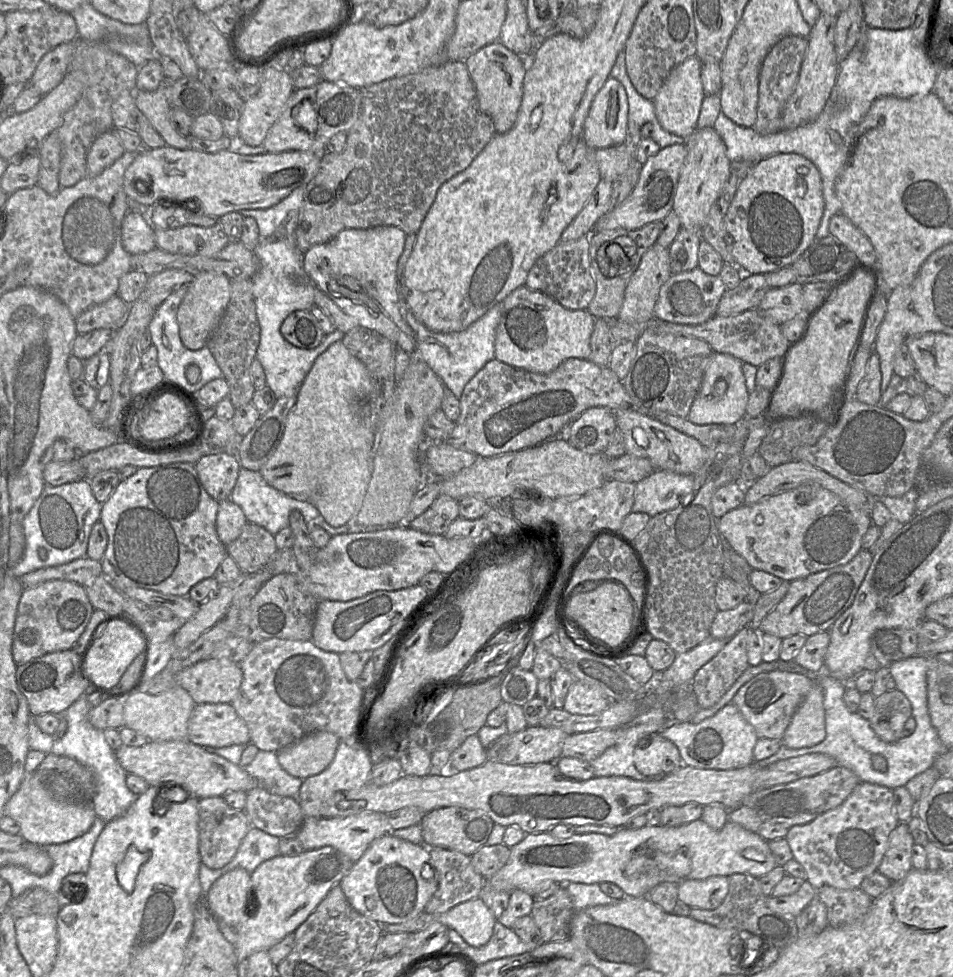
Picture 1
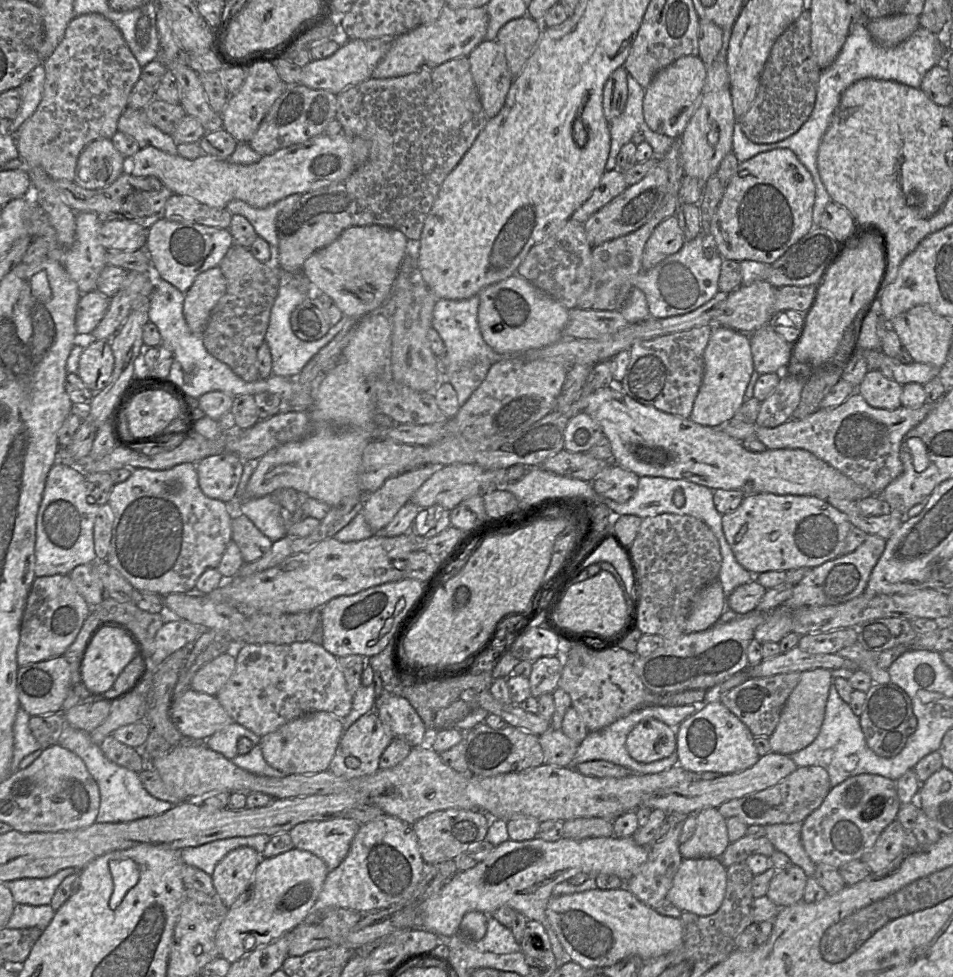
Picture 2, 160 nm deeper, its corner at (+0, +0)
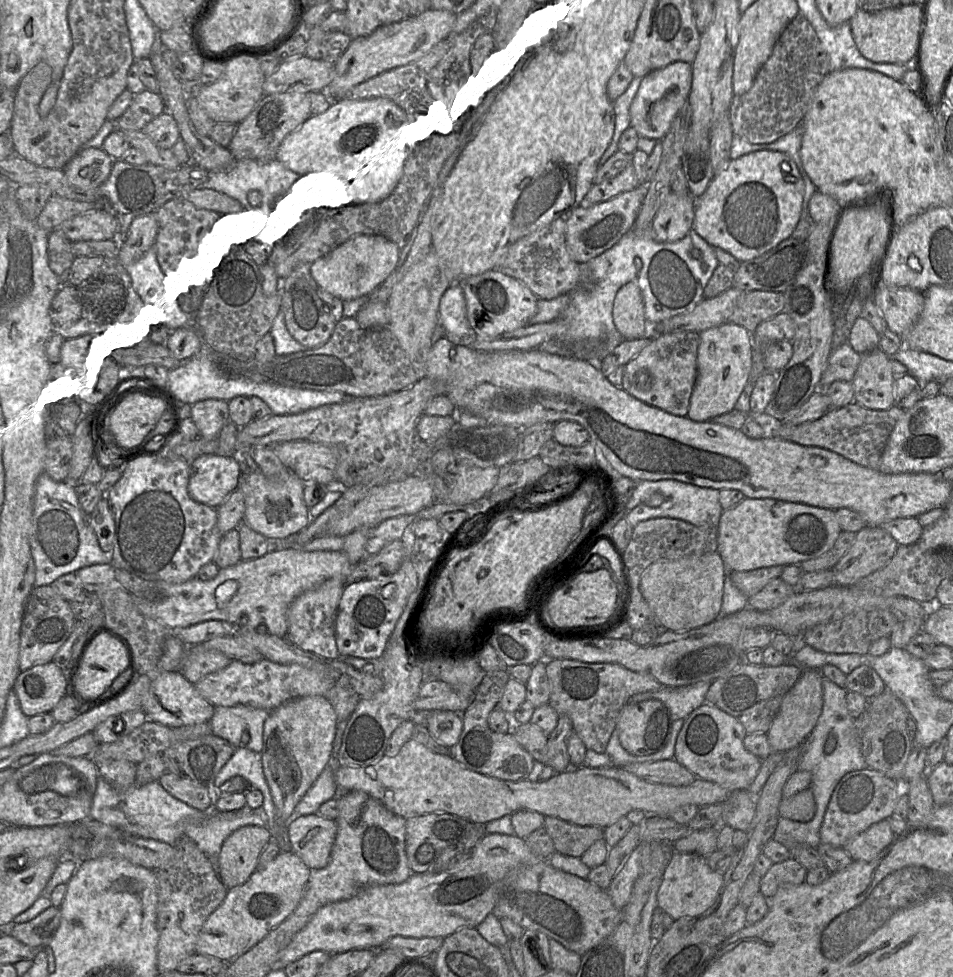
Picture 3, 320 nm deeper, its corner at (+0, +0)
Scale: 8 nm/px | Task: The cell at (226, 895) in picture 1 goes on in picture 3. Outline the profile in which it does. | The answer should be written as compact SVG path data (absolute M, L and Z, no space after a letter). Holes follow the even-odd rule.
M243 826L224 841L216 857L217 875L231 889L245 883L258 868L258 859L272 839L267 827Z

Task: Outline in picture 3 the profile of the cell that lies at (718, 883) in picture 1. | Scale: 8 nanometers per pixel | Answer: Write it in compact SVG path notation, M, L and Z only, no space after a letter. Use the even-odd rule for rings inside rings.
M675 851L665 869L657 892L658 908L669 914L674 921L699 916L714 904L723 880L723 874L713 871L705 857Z

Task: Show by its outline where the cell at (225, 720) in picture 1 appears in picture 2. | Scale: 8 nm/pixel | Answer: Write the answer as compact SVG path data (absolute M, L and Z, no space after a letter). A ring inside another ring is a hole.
M191 688L173 700L170 717L182 735L200 741L205 741L233 722L216 696Z

